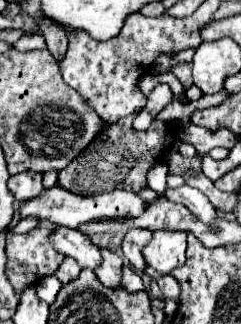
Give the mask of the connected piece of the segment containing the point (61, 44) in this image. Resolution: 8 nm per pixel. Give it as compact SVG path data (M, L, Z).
M41 21L41 35L45 37L47 51L55 57L55 61L61 61L67 51L67 33L57 29L53 21Z

